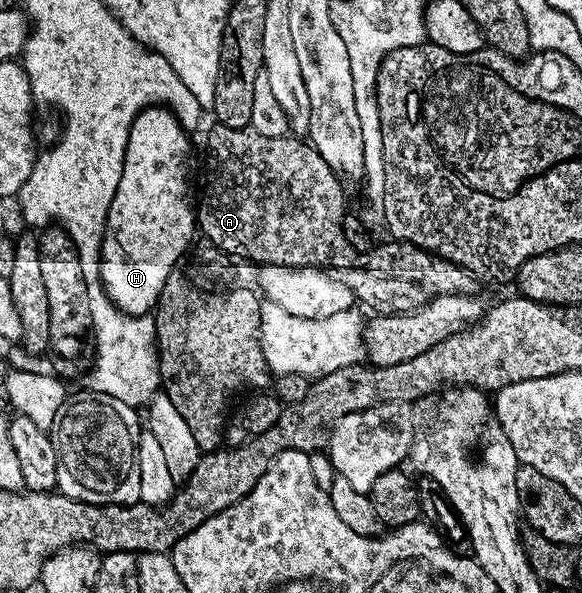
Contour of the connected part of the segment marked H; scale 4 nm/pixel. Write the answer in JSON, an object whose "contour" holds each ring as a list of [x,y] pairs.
{"contour":[[[161,105],[145,107],[134,119],[134,125],[130,130],[120,185],[116,189],[116,197],[112,197],[112,205],[106,218],[106,233],[102,237],[102,257],[100,260],[101,288],[106,292],[106,296],[126,315],[149,315],[157,308],[158,298],[162,295],[168,277],[179,266],[178,258],[185,253],[190,238],[196,235],[196,207],[193,202],[190,204],[190,179],[186,176],[186,158],[190,155],[190,139],[186,135],[189,135],[187,128],[183,127],[181,121],[174,116],[174,112],[169,107]]]}

